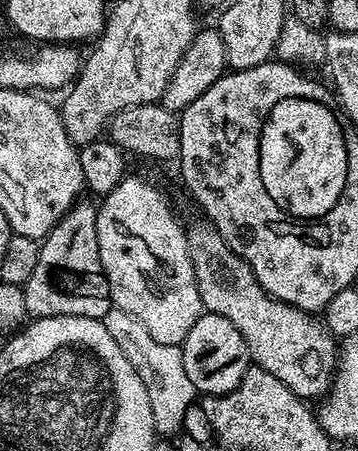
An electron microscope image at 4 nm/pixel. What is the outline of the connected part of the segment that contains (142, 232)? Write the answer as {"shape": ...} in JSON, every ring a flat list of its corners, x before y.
{"shape":[[128,176,113,188,113,192,102,195,95,215,97,216,97,248,101,252,101,268,109,280,112,307,121,312,129,312,161,344,182,347,189,336,189,328,205,311,201,292,197,288,197,276,193,272,191,245,187,243,184,223,175,219,169,203,163,194,147,178]]}

